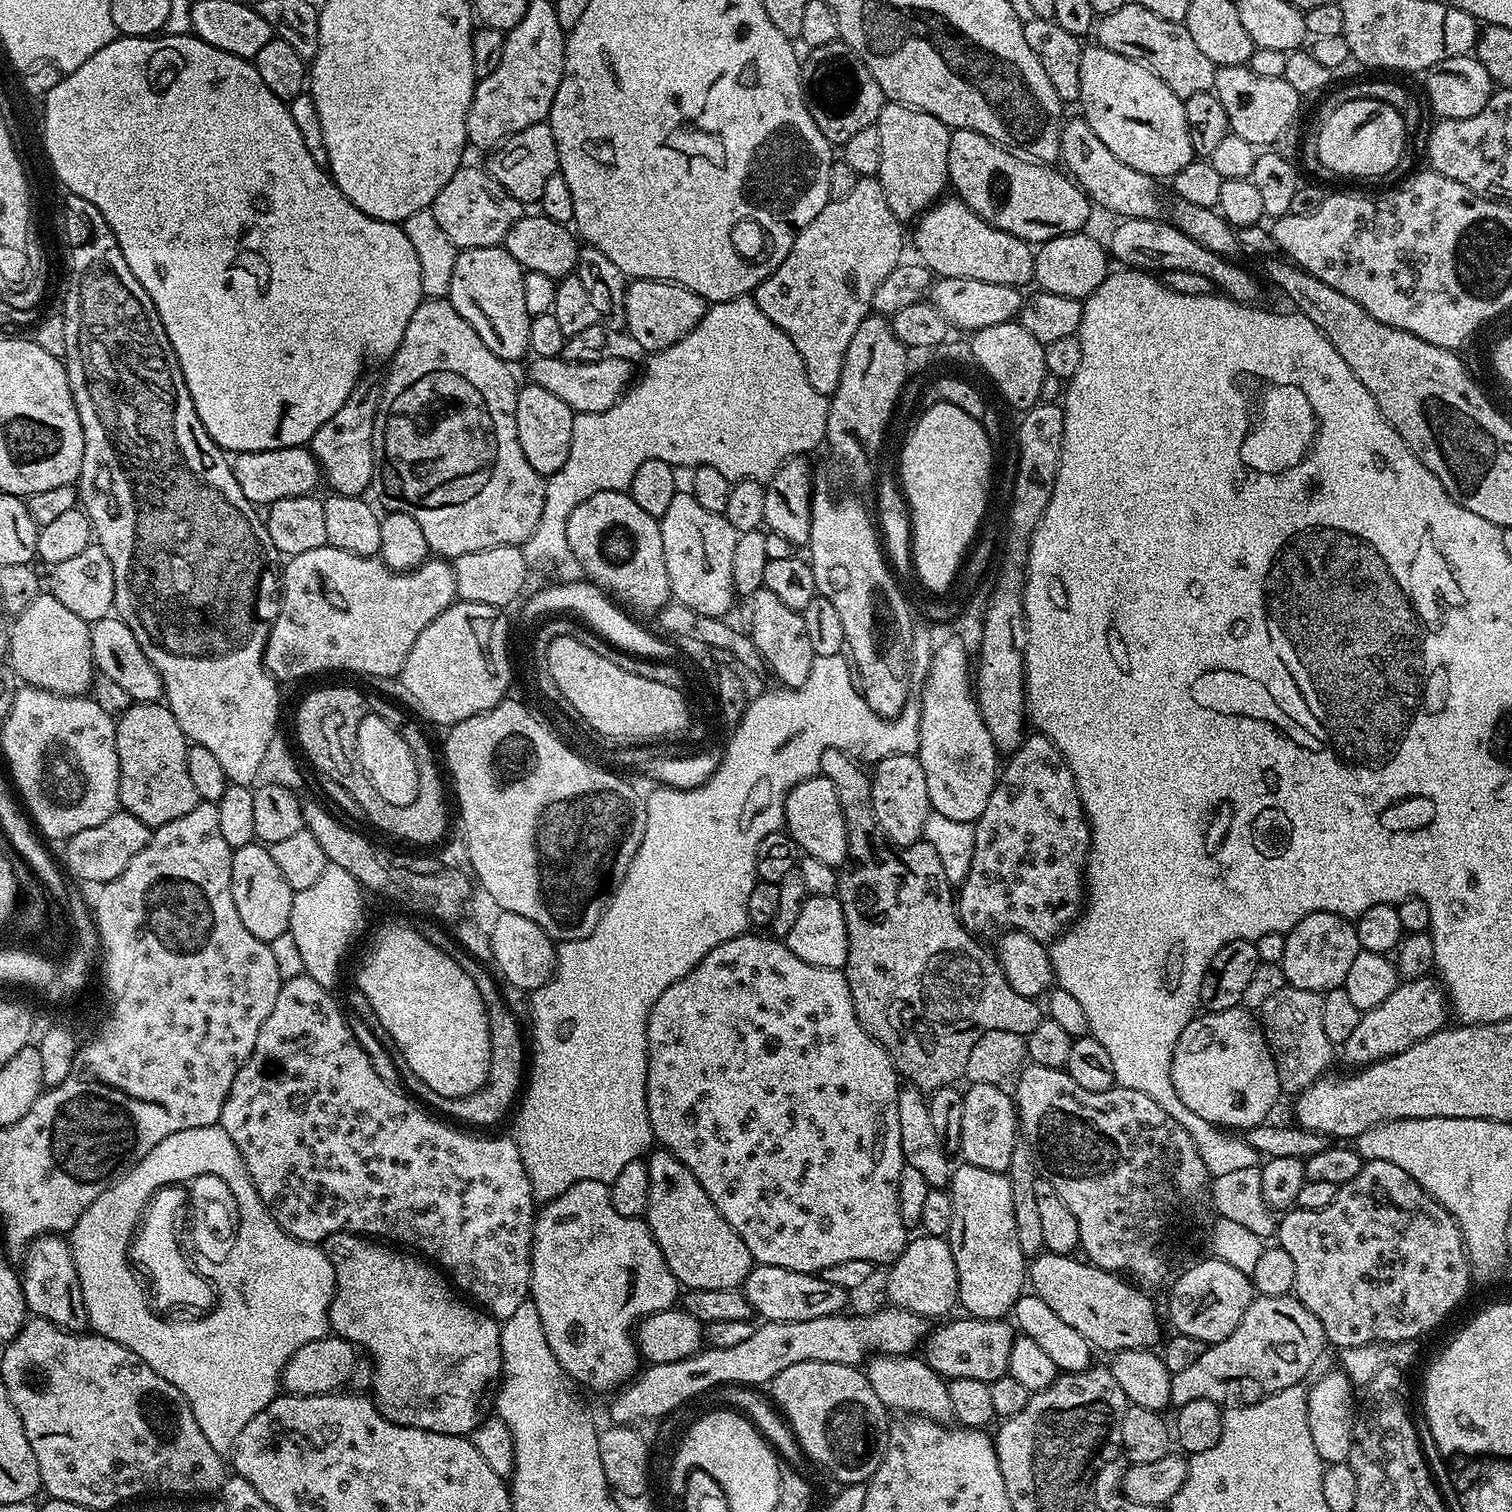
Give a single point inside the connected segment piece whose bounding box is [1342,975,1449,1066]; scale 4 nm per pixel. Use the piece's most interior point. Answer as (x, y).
(1416, 1009)

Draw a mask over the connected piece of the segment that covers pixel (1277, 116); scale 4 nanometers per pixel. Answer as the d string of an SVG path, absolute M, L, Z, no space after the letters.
M1243 64L1226 65L1217 67L1214 91L1218 102L1222 102L1222 107L1226 110L1230 131L1238 134L1238 138L1246 138L1246 142L1251 144L1275 145L1277 138L1286 130L1286 126L1297 123L1296 115L1300 112L1302 97L1283 76L1266 78L1254 74L1254 70Z

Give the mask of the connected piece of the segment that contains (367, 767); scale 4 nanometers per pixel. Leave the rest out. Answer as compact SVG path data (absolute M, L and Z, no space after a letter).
M365 714L362 722L358 722L358 758L362 762L362 770L370 778L370 786L382 798L382 802L390 802L390 806L410 806L414 798L418 798L420 774L414 754L410 746L402 738L399 728L390 726L386 718L378 718Z

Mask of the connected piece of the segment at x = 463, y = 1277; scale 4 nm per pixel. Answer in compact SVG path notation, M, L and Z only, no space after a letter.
M306 975L292 977L281 983L278 998L274 1002L274 1010L270 1010L270 1018L266 1018L266 1022L262 1022L262 1030L258 1030L258 1039L254 1041L252 1056L240 1067L230 1086L230 1094L226 1094L218 1127L226 1130L226 1134L230 1134L230 1142L238 1146L238 1154L242 1154L242 1162L254 1182L254 1190L258 1190L258 1198L262 1198L262 1202L275 1218L276 1224L286 1234L306 1244L320 1244L335 1232L355 1232L369 1238L379 1238L384 1242L395 1242L409 1249L417 1248L412 1250L417 1253L425 1252L420 1254L427 1257L433 1265L443 1269L447 1279L465 1297L471 1298L488 1315L495 1316L497 1321L503 1322L506 1318L510 1318L510 1314L514 1314L514 1310L518 1310L518 1306L522 1306L522 1302L530 1296L532 1223L535 1222L538 1211L532 1195L532 1183L522 1166L522 1158L518 1154L515 1139L491 1140L488 1134L471 1136L468 1132L459 1132L458 1129L451 1128L456 1126L437 1118L431 1111L421 1107L411 1095L403 1091L395 1092L380 1077L375 1062L368 1057L367 1050L360 1045L359 1038L352 1033L345 1009L343 1007L340 1009L336 1005L332 994L329 989L314 982L314 978Z

